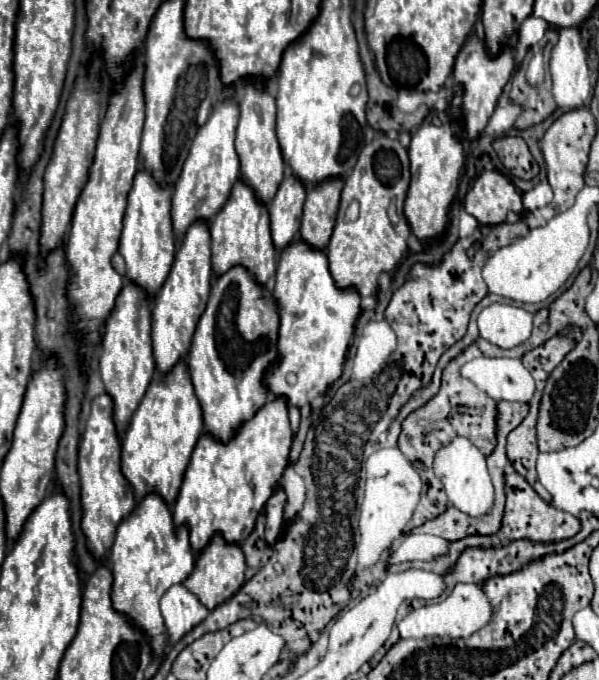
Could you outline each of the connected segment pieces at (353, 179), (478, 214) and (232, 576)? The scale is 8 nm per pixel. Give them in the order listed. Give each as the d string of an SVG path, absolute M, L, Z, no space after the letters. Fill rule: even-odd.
M378 133L378 137L368 143L352 169L344 179L340 211L336 219L334 233L328 243L330 273L338 287L356 287L362 297L374 295L378 289L378 275L382 271L392 271L402 255L408 251L410 227L404 217L404 199L410 185L410 163L408 151L398 139ZM352 201L358 201L360 213L356 221L344 221L344 213Z
M482 171L464 197L464 209L482 225L502 223L508 211L524 211L522 195L500 171Z
M216 533L210 539L210 543L198 553L196 565L194 565L192 573L184 579L184 585L188 585L188 589L192 589L192 593L196 593L208 609L214 609L220 603L224 603L226 599L230 599L244 585L244 571L246 571L246 561L244 561L244 553L242 553L240 545L226 543L224 537L220 533Z

